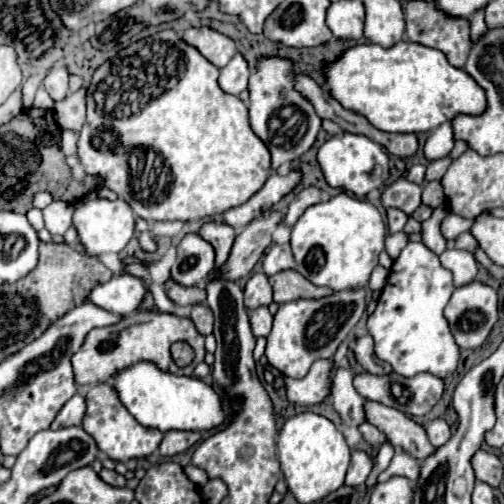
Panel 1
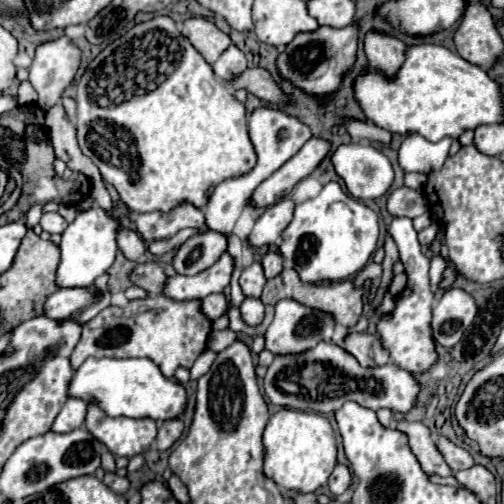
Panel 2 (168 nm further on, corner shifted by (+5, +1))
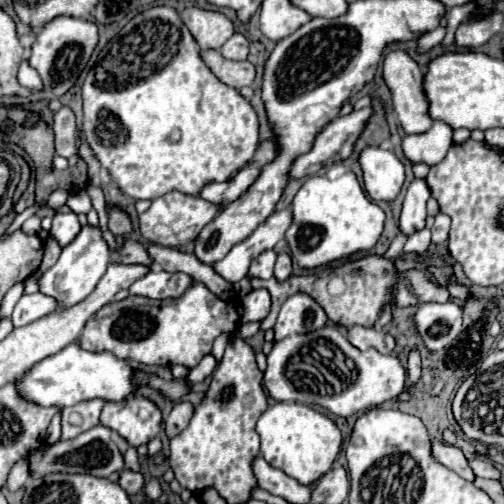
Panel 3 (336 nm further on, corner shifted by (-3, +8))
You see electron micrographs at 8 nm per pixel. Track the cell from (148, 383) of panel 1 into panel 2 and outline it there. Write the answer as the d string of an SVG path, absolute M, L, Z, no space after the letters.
M86 359L84 365L74 373L68 387L70 397L80 397L86 403L92 399L110 417L132 417L132 419L154 419L168 421L178 419L188 407L186 389L176 381L162 375L160 367L152 359Z

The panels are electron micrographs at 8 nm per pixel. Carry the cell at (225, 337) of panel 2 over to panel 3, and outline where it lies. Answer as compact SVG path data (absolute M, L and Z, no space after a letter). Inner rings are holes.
M368 254L362 258L354 258L348 260L340 266L330 266L318 274L308 274L308 276L290 276L286 282L278 282L276 278L270 280L260 280L260 278L250 278L252 288L268 288L268 292L272 294L272 312L270 316L262 322L262 330L270 330L277 320L280 310L280 294L282 298L292 296L294 292L304 292L308 296L312 296L328 314L328 318L338 324L338 326L374 326L374 322L378 320L380 312L390 308L392 304L398 304L400 308L404 306L412 306L412 304L420 304L420 302L448 302L450 294L446 286L436 286L430 282L430 278L422 272L422 270L408 270L408 280L406 276L402 276L396 268L394 262L378 256L378 254ZM332 276L340 276L346 284L346 290L340 296L332 296L328 294L328 282L332 280Z

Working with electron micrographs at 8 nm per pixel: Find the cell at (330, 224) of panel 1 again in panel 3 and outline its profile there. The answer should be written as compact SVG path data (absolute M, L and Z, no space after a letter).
M344 172L336 180L310 176L292 200L292 226L286 232L286 240L300 268L318 268L354 252L370 250L378 242L382 226L382 208L366 198L354 172Z

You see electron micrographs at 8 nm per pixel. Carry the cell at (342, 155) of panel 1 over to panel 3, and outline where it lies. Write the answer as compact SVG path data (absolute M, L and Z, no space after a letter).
M370 146L362 150L360 166L370 198L374 202L394 202L404 184L404 164L390 150Z

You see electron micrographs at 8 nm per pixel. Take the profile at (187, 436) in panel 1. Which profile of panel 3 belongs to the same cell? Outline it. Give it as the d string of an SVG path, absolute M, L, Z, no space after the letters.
M178 402L178 404L174 404L170 416L166 418L166 434L170 438L176 436L176 434L180 434L188 426L188 422L192 418L192 412L194 412L194 406L190 402Z

